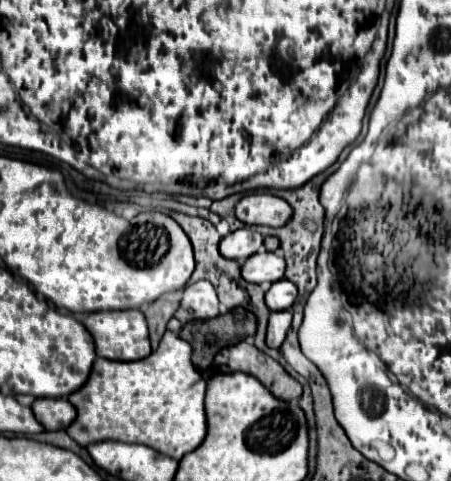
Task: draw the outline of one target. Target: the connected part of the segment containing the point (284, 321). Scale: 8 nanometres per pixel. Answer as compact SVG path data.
M289 310L271 312L269 328L267 328L267 346L269 348L281 348L281 342L285 340L289 326L291 326L291 312Z

